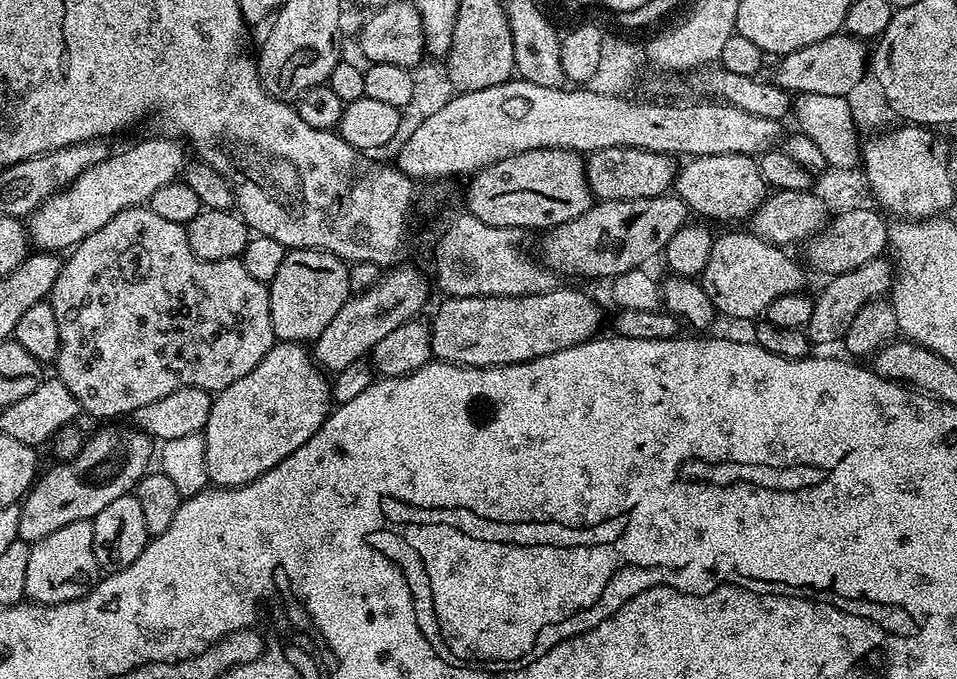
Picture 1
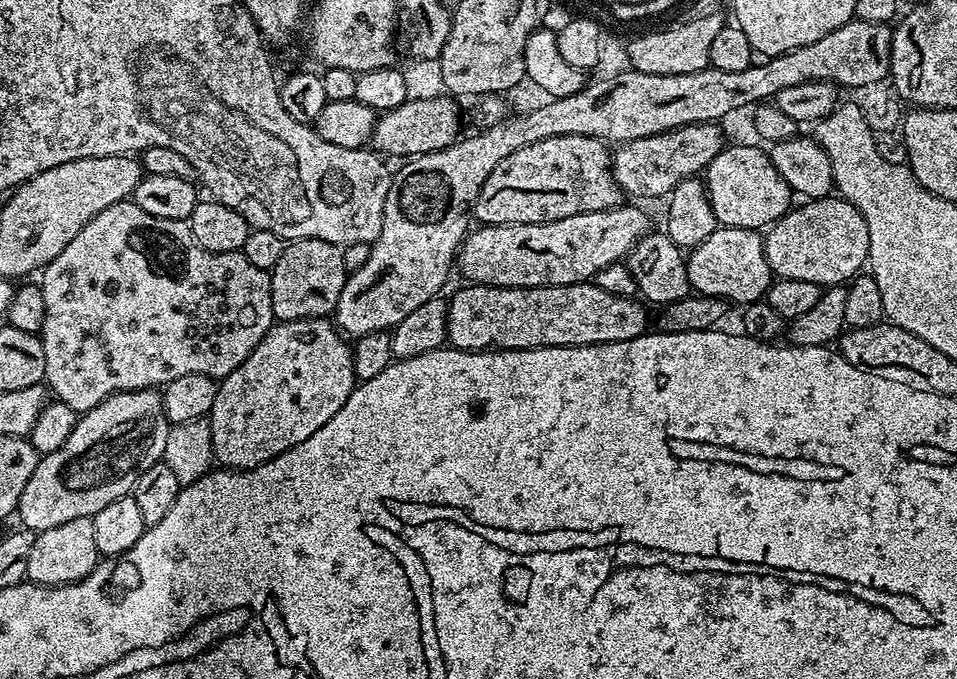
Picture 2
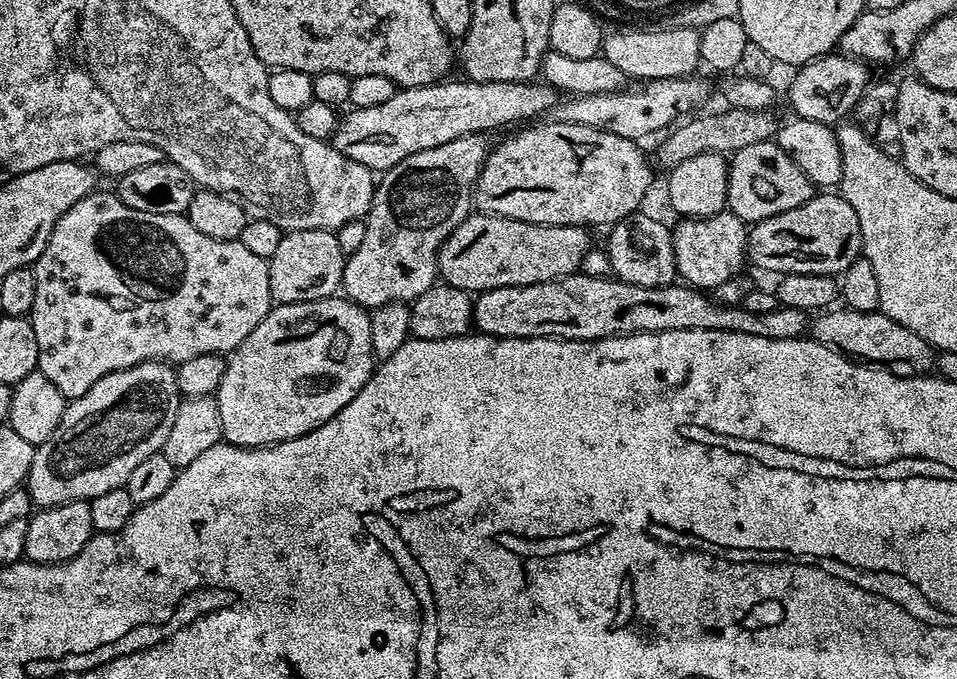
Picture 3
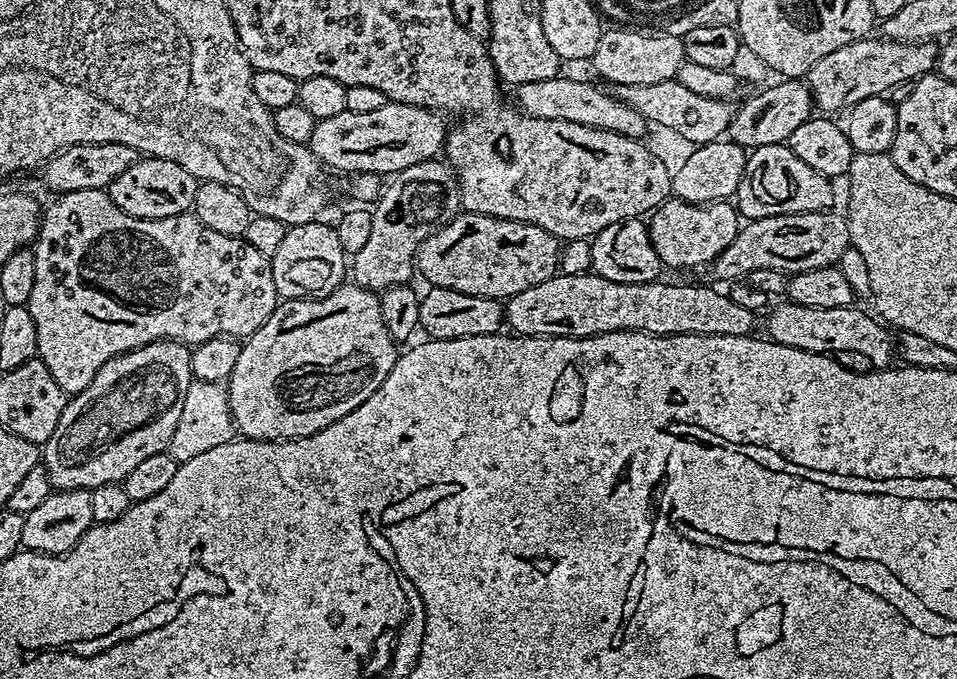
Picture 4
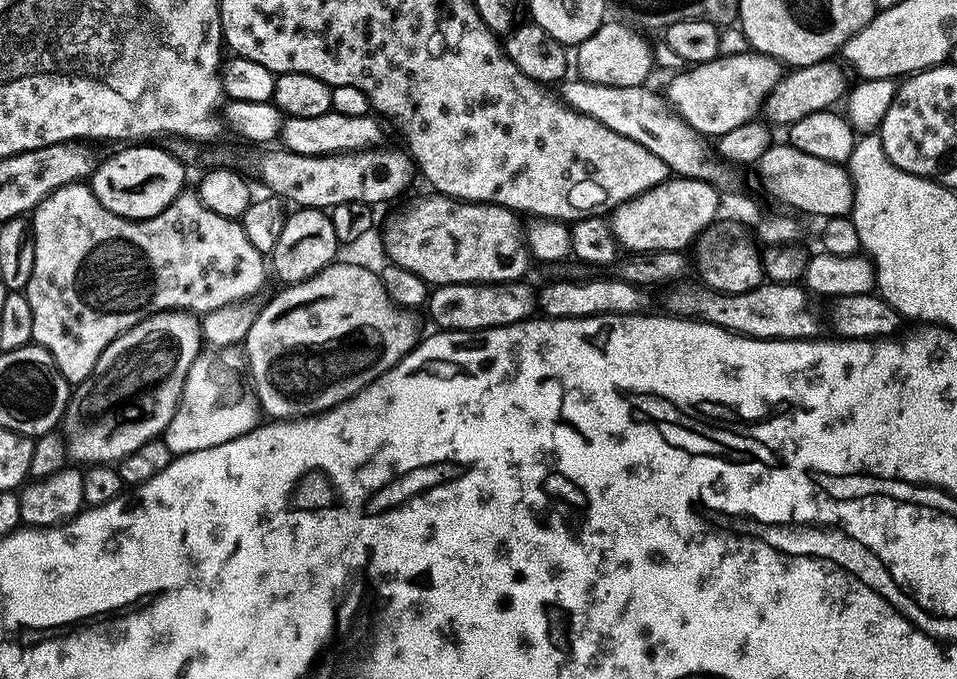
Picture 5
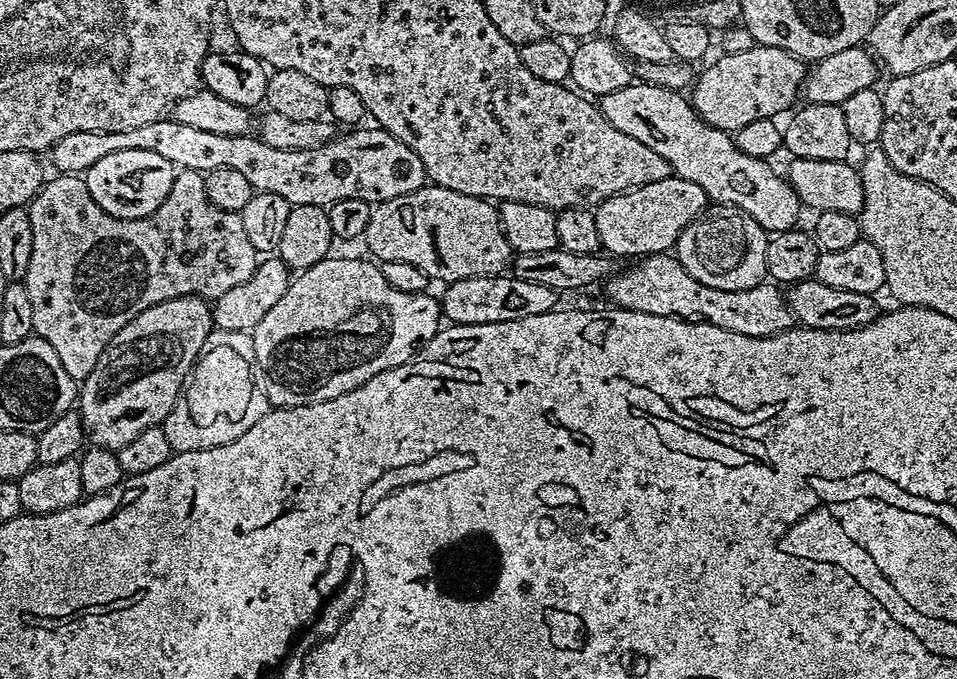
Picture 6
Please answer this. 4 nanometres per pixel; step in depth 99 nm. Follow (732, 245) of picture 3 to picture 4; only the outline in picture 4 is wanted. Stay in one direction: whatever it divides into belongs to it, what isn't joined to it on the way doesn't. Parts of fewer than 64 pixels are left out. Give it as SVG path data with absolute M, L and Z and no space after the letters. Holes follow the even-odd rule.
M668 198L657 203L652 214L652 220L647 221L648 233L660 255L661 265L672 270L699 264L710 265L727 247L733 245L738 229L737 209L728 200L698 204L689 200Z

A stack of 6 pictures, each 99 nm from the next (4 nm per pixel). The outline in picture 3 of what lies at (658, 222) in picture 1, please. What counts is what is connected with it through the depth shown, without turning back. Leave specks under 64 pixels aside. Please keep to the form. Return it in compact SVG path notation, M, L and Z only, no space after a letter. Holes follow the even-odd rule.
M477 211L475 214L469 214L467 218L453 230L446 238L446 242L440 248L438 257L438 276L443 283L454 286L458 290L469 294L479 294L489 292L495 288L505 288L506 286L530 286L531 284L541 284L551 280L560 280L563 276L571 276L580 272L580 263L582 258L586 258L590 241L588 241L588 228L579 228L578 226L562 226L561 224L531 224L521 220L511 220L505 216L494 216L486 212Z

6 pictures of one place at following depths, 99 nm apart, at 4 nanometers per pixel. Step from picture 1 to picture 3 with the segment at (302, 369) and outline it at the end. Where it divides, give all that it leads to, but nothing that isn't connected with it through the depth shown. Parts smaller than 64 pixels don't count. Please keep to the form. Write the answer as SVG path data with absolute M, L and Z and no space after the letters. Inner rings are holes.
M340 294L297 304L276 304L227 357L222 382L214 393L220 415L220 434L239 448L268 448L310 434L350 402L374 371L370 315Z

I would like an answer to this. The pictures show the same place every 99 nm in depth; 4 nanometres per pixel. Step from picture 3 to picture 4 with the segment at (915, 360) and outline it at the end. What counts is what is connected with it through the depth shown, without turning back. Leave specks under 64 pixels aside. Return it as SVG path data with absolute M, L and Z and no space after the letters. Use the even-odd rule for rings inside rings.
M785 299L783 303L774 305L768 316L767 335L774 342L794 346L798 350L835 354L840 358L861 356L869 360L872 363L869 365L876 370L893 363L893 333L871 311L863 312L857 306L804 306L790 299Z

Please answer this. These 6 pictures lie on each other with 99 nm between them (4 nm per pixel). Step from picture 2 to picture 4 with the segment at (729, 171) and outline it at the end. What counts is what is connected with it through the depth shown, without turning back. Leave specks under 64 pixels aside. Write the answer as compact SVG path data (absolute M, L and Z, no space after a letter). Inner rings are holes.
M787 143L767 144L751 149L742 178L736 187L735 207L745 221L762 218L765 213L812 212L828 210L832 204L833 181L811 166L806 166L798 154L789 150Z

